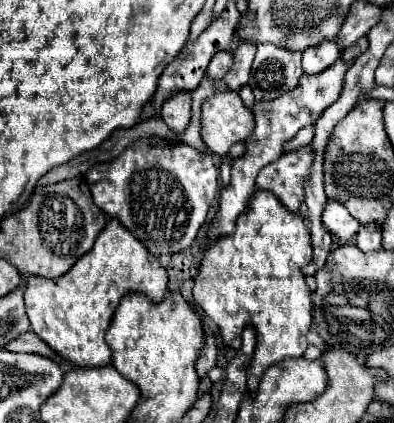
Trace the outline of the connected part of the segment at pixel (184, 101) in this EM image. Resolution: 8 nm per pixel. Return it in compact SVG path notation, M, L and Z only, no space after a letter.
M178 91L174 93L160 109L160 117L164 119L164 123L176 131L182 133L188 127L190 121L190 93L186 91Z

